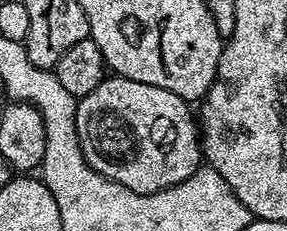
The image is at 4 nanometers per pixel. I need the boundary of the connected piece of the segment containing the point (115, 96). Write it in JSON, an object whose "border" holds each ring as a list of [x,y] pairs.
{"border":[[[117,77],[103,79],[95,91],[88,93],[88,97],[78,100],[76,109],[76,133],[88,165],[96,169],[96,173],[145,195],[185,184],[182,182],[192,178],[198,166],[204,163],[200,127],[190,107],[187,100],[156,85],[144,85],[140,81]]]}

